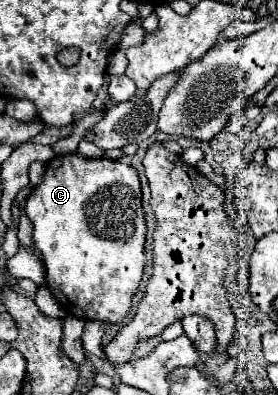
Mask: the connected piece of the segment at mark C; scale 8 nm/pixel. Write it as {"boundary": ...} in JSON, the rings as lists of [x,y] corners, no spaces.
{"boundary":[[[78,153],[56,155],[46,165],[42,183],[26,199],[24,211],[34,223],[34,245],[42,253],[46,283],[68,315],[122,323],[144,273],[146,223],[140,203],[140,181],[132,165],[112,159],[86,159]]]}

